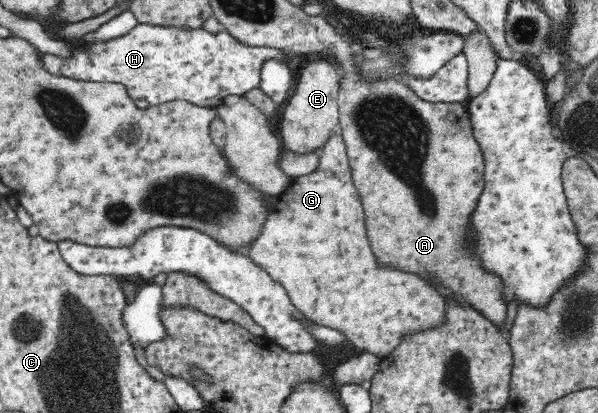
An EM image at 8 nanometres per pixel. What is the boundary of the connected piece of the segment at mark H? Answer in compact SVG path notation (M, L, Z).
M140 23L133 27L130 30L128 35L124 35L124 37L120 37L120 39L114 39L114 41L108 41L108 43L102 43L102 45L96 45L94 49L79 49L79 47L75 47L74 49L74 57L72 59L68 59L68 61L64 61L55 55L43 55L41 58L41 65L44 66L45 71L47 71L50 75L55 75L55 77L66 77L68 79L72 79L76 82L85 82L92 84L121 84L124 85L128 91L129 95L135 102L144 101L150 104L150 106L164 106L165 104L171 102L187 102L192 104L192 106L196 107L206 107L206 108L216 108L220 106L222 103L222 99L227 97L228 95L240 95L245 96L248 94L248 91L255 90L261 87L262 81L262 67L266 65L266 63L272 63L275 61L277 65L283 65L284 67L288 67L292 61L294 61L294 54L291 52L284 51L282 48L252 48L246 47L241 41L238 41L230 32L226 29L222 29L217 31L216 33L210 33L203 28L203 26L188 26L188 24L182 24L178 26L178 24L146 24Z

